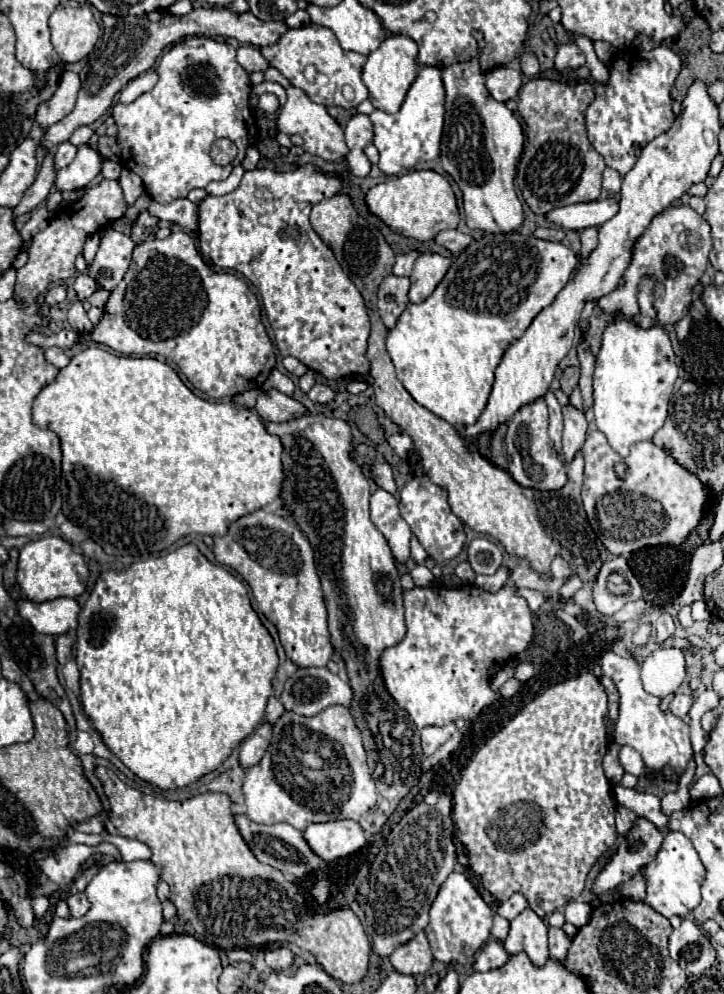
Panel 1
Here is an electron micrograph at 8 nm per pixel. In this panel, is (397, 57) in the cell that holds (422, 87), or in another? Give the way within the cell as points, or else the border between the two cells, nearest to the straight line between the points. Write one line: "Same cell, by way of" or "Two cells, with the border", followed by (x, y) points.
Two cells, with the border (376, 109), (396, 114), (401, 104), (403, 104), (407, 90), (416, 78), (416, 73), (419, 73), (420, 65)

